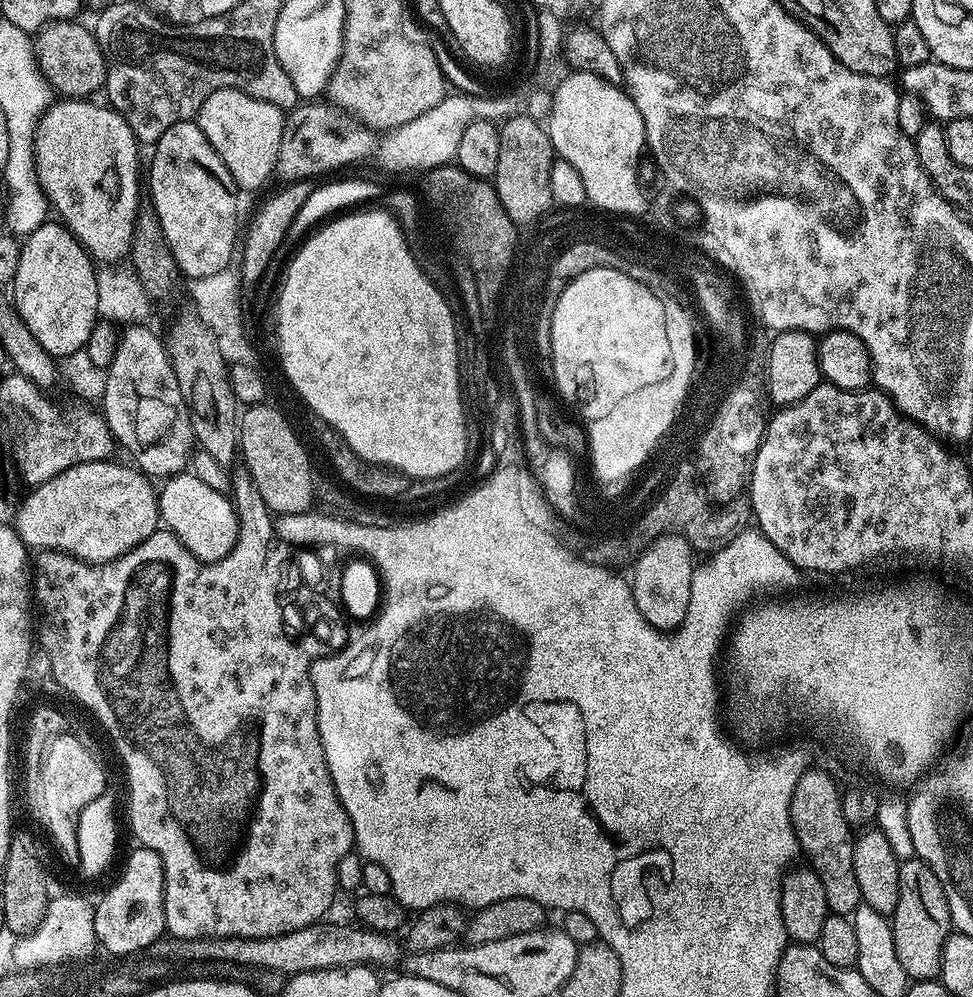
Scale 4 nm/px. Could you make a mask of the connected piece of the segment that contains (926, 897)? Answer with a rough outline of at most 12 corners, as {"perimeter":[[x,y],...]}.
{"perimeter":[[925,860],[901,863],[894,951],[909,981],[937,979],[953,922]]}

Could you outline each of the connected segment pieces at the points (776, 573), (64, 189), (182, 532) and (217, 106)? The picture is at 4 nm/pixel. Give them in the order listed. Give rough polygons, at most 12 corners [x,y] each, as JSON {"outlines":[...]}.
{"outlines":[[[741,532],[692,569],[694,620],[714,657],[748,592],[788,584],[792,565],[763,532]],[[115,108],[36,121],[45,201],[93,261],[129,255],[142,148]],[[191,474],[158,492],[163,527],[205,564],[238,534],[233,501]],[[214,90],[195,124],[252,192],[276,172],[285,109]]]}

